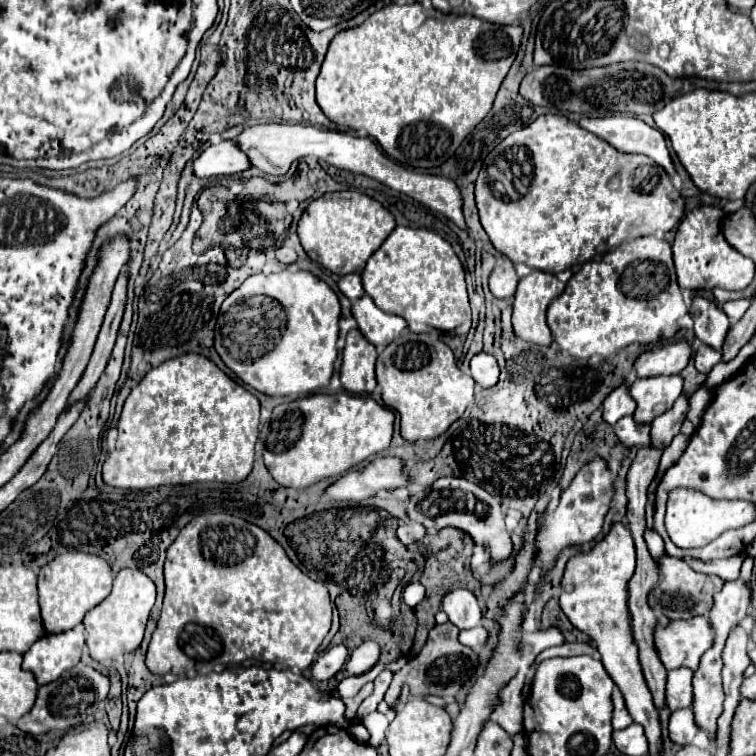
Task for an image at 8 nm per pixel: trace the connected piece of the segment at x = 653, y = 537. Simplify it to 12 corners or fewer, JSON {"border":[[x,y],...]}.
{"border":[[645,529],[645,543],[657,561],[665,555],[663,541],[653,529]]}

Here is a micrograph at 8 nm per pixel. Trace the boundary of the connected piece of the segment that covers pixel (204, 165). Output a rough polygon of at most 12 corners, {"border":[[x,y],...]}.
{"border":[[233,139],[209,145],[197,177],[235,175],[251,161]]}

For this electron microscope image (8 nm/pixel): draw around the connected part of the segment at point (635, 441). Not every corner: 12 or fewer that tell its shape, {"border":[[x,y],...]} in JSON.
{"border":[[627,415],[615,423],[615,433],[629,447],[647,447],[651,427]]}

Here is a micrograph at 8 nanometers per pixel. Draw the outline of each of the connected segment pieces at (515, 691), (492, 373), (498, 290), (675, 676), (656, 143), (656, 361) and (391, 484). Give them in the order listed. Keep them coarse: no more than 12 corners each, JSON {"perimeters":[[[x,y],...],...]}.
{"perimeters":[[[523,675],[503,691],[493,721],[507,733],[523,731]],[[489,353],[471,359],[471,377],[481,387],[493,387],[499,377]],[[510,260],[491,271],[489,289],[499,299],[511,299],[517,273]],[[691,669],[667,677],[667,707],[691,707]],[[583,117],[579,125],[623,153],[667,169],[661,131],[635,117]],[[679,339],[641,353],[637,377],[675,375],[693,355]],[[399,457],[341,475],[327,495],[361,503],[407,487]]]}

